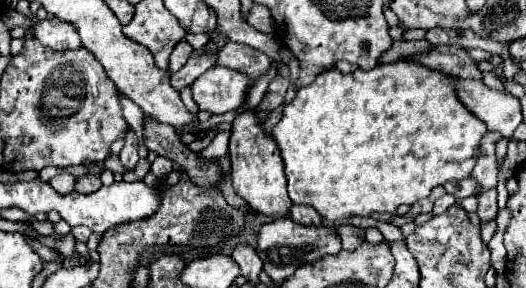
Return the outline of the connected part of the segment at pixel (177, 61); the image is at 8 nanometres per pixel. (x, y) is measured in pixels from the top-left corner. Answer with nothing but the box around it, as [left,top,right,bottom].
[169,40,193,72]

